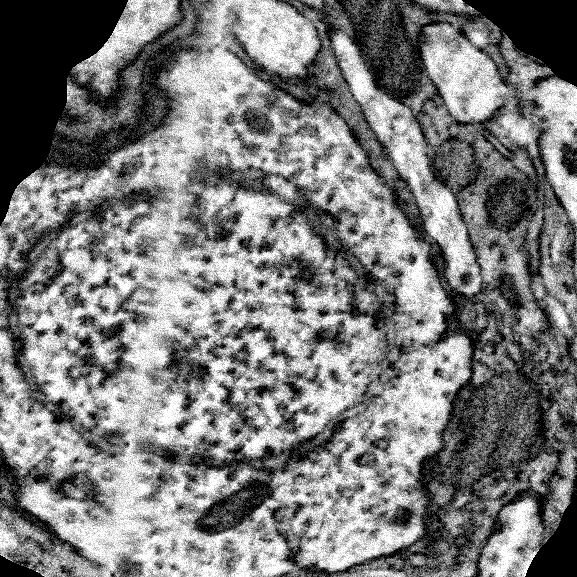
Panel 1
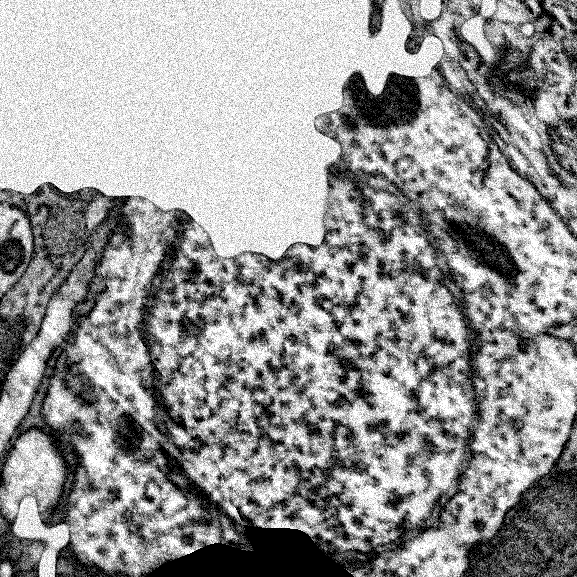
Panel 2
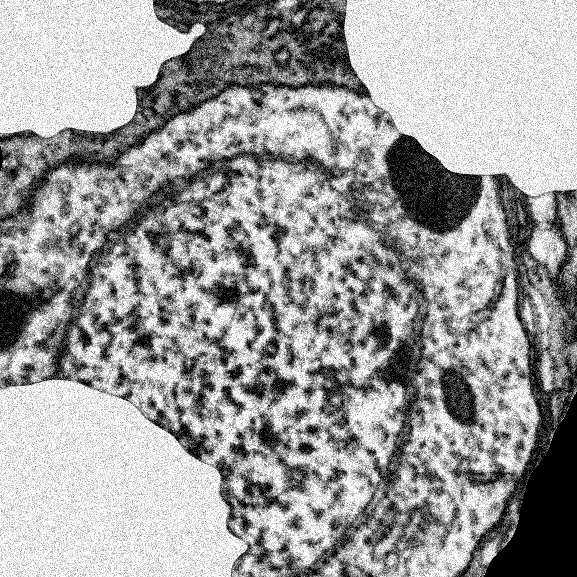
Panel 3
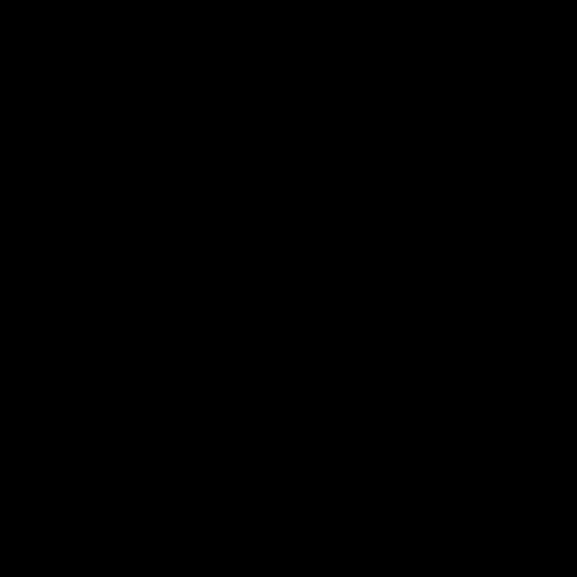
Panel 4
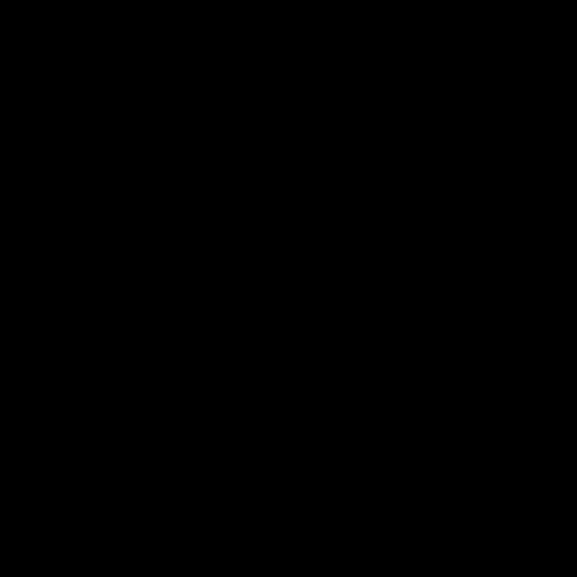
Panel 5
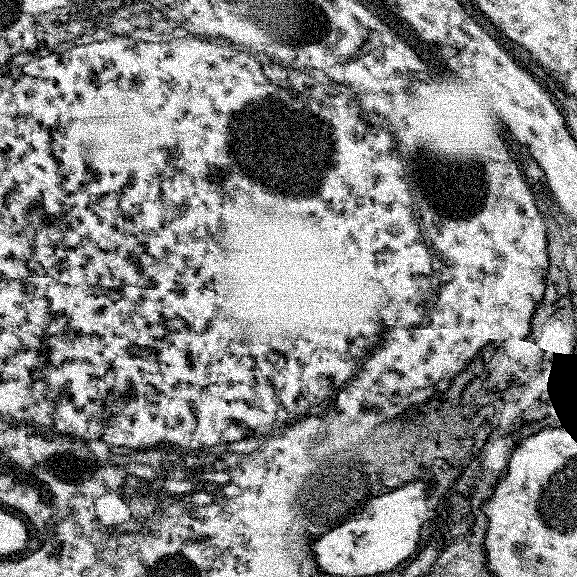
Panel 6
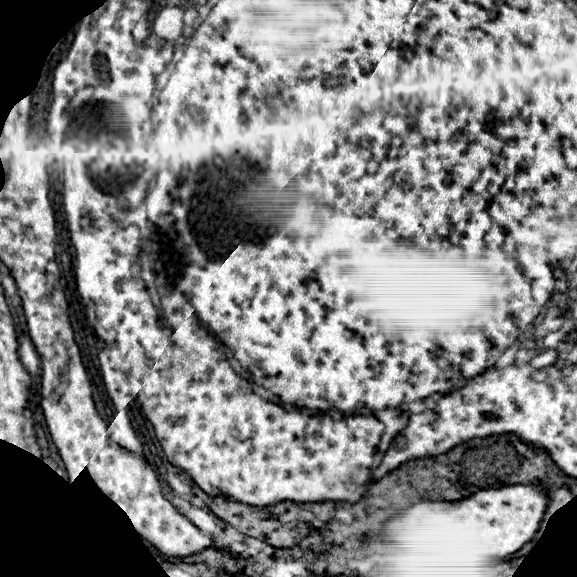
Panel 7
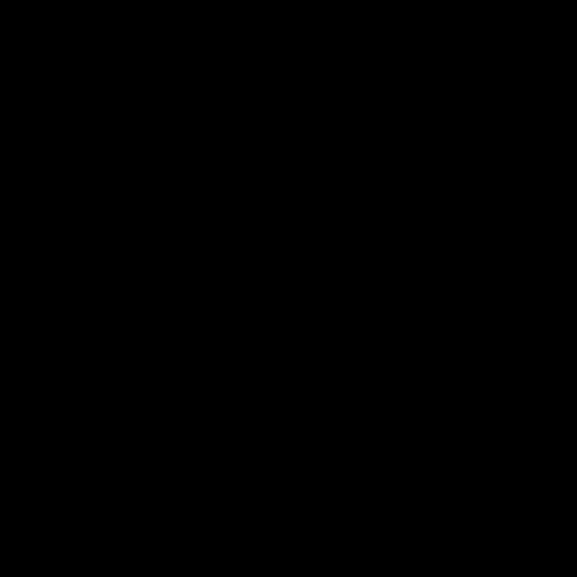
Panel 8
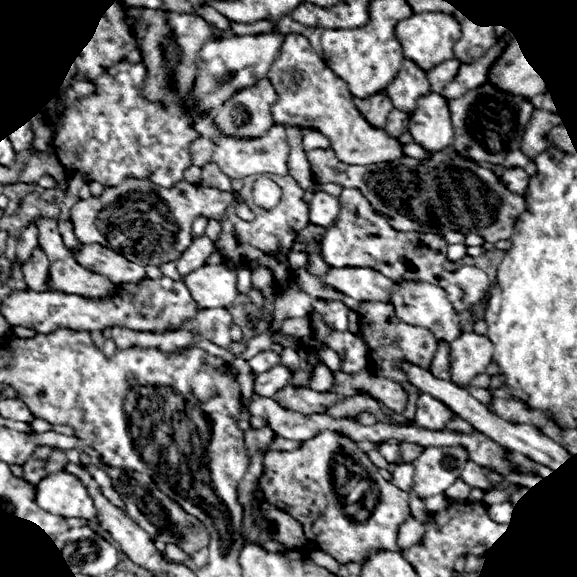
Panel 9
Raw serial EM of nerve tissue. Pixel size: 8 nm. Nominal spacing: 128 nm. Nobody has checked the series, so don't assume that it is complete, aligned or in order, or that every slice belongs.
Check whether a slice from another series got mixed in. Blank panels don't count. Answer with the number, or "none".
9

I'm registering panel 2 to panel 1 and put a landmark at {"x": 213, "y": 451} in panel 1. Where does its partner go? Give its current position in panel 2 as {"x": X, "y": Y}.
{"x": 427, "y": 282}

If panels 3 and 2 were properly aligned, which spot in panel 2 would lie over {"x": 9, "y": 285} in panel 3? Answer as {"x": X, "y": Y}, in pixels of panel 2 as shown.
{"x": 73, "y": 413}

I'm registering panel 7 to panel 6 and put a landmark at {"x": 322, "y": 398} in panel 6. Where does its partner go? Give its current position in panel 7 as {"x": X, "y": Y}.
{"x": 420, "y": 389}

